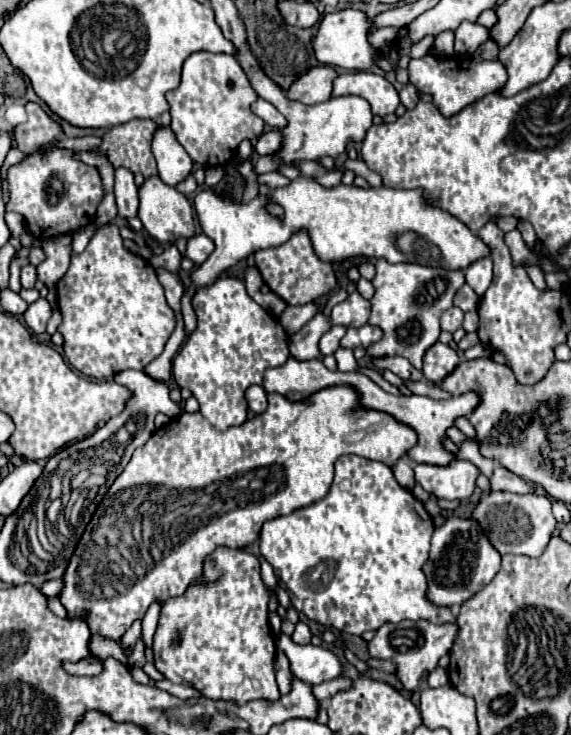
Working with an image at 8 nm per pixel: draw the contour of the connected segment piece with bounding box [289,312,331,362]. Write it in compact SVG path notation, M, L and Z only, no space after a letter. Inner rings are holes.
M317 312L311 322L307 322L297 334L289 338L289 350L291 356L297 360L313 360L319 358L319 338L331 328L331 322Z

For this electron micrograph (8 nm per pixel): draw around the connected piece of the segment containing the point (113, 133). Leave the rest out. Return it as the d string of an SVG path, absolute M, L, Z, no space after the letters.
M131 120L127 124L113 126L101 136L101 144L91 148L99 156L105 156L113 168L127 168L143 178L157 176L157 162L153 162L151 140L159 124L155 120Z

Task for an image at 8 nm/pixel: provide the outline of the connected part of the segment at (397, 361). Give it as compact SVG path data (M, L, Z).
M385 356L385 358L375 358L375 366L379 370L391 370L395 376L403 378L403 380L423 380L423 372L421 370L415 370L407 358L403 356Z

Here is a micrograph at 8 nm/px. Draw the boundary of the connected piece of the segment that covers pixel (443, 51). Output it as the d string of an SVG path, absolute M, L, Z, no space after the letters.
M451 30L441 32L441 34L437 36L435 48L437 48L439 56L453 56L453 54L455 54L455 50L453 50L453 38L455 38L455 34L453 34Z

